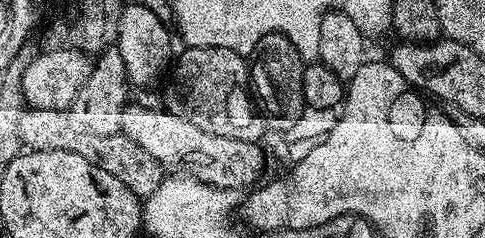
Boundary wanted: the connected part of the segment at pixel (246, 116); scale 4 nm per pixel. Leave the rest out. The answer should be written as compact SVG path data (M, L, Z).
M185 48L176 53L171 64L169 85L165 88L164 107L179 118L187 118L199 130L223 138L258 143L265 132L267 120L255 107L249 83L249 64L235 50L215 48Z

